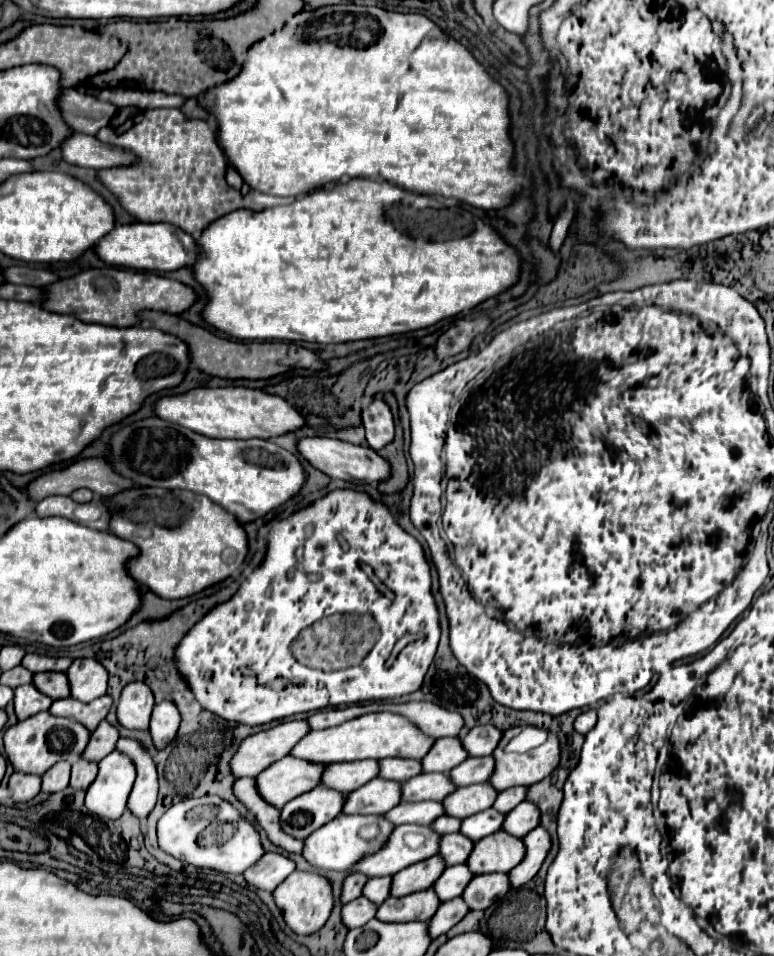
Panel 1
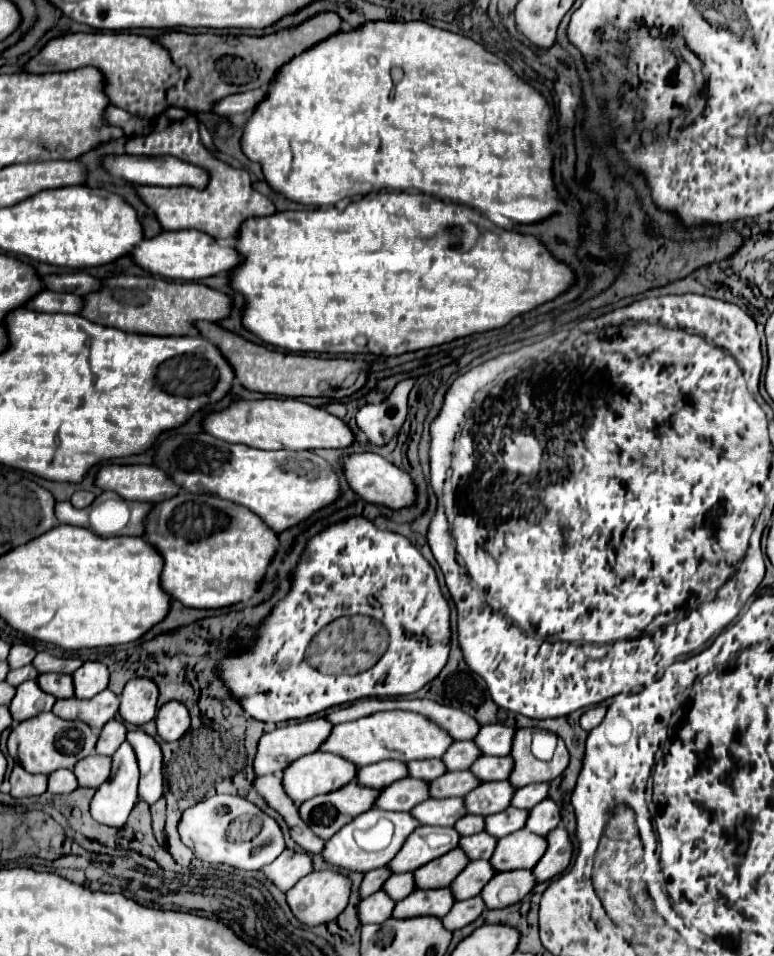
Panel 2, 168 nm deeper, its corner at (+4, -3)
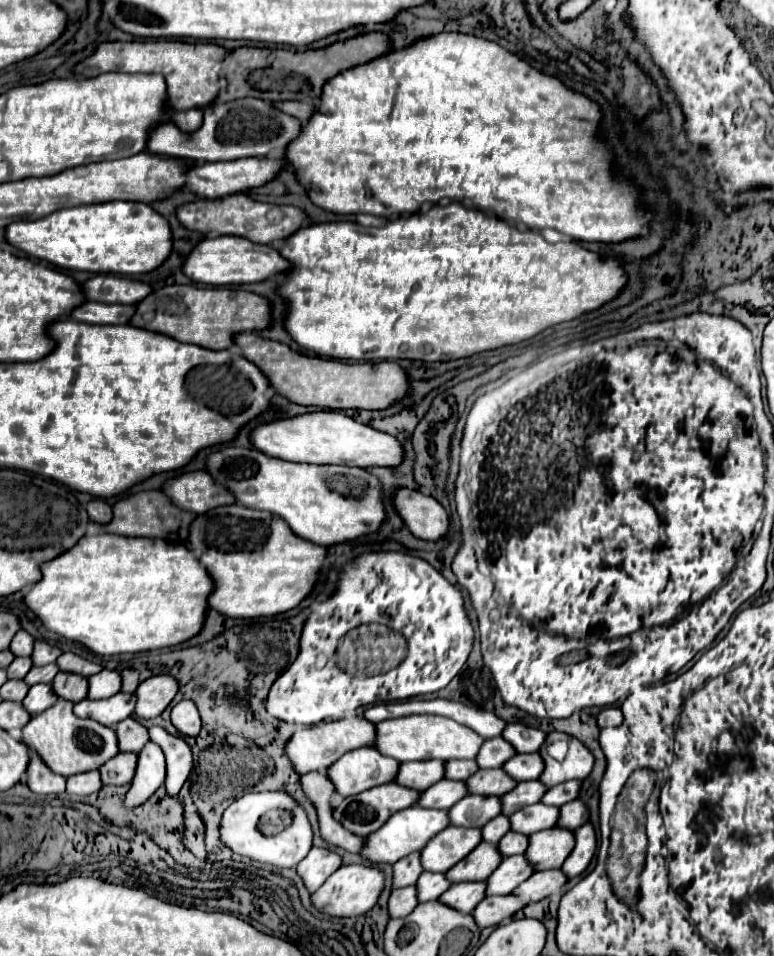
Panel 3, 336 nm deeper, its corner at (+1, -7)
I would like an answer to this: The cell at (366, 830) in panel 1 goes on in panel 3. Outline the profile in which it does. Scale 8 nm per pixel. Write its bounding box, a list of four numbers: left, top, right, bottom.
[361,807,451,863]

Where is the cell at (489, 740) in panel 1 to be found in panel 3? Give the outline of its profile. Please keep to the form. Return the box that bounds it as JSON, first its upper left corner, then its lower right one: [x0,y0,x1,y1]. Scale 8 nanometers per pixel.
[503,723,547,753]

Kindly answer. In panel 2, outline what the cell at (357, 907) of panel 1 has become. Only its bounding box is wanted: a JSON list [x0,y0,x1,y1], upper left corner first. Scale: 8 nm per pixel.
[358,891,394,925]

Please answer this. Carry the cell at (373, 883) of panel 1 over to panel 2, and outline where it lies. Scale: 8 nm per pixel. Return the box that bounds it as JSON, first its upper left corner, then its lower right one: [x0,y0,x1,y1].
[382,873,414,901]

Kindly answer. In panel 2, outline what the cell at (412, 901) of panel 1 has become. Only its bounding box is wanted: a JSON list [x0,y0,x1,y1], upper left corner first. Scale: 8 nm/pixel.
[392,889,454,919]

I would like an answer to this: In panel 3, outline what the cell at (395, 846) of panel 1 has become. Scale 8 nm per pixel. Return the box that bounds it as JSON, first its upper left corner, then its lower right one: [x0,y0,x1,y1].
[421,827,483,873]

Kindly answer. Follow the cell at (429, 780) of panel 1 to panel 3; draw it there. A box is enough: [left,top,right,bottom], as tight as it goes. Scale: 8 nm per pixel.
[467,769,517,795]

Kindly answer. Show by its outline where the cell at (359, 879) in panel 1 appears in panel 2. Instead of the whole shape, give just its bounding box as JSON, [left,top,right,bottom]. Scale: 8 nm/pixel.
[360,867,390,899]

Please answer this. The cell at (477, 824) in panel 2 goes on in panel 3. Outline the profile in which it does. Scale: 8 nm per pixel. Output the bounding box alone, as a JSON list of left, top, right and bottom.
[483,815,511,843]

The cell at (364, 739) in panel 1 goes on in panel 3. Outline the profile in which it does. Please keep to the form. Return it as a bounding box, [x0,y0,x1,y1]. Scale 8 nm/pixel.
[377,715,483,761]

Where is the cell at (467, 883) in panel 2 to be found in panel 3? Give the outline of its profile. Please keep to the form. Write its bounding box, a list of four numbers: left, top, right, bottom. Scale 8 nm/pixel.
[487,855,535,895]

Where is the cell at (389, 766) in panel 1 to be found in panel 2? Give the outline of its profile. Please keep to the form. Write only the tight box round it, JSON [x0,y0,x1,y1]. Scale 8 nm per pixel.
[408,759,446,781]

